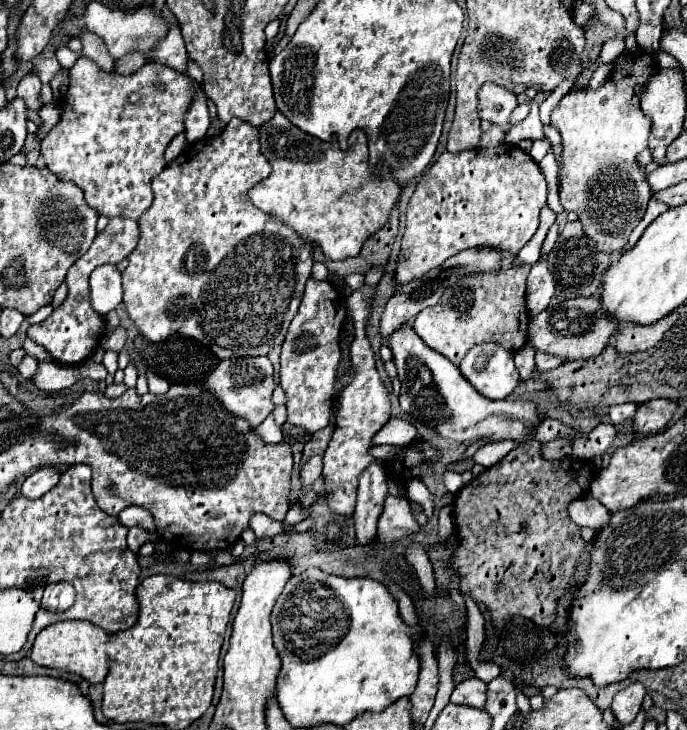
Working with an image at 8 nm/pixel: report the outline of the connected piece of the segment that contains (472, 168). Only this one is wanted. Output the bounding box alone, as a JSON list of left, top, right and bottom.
[394,144,546,292]

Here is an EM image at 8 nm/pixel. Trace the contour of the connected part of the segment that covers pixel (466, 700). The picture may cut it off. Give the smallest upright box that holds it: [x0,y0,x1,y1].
[450,678,486,708]

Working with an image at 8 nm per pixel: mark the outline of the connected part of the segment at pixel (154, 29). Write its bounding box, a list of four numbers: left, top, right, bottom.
[64,2,168,60]

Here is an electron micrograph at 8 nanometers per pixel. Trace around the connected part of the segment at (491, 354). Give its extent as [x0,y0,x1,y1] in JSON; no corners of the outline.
[460,342,520,400]

